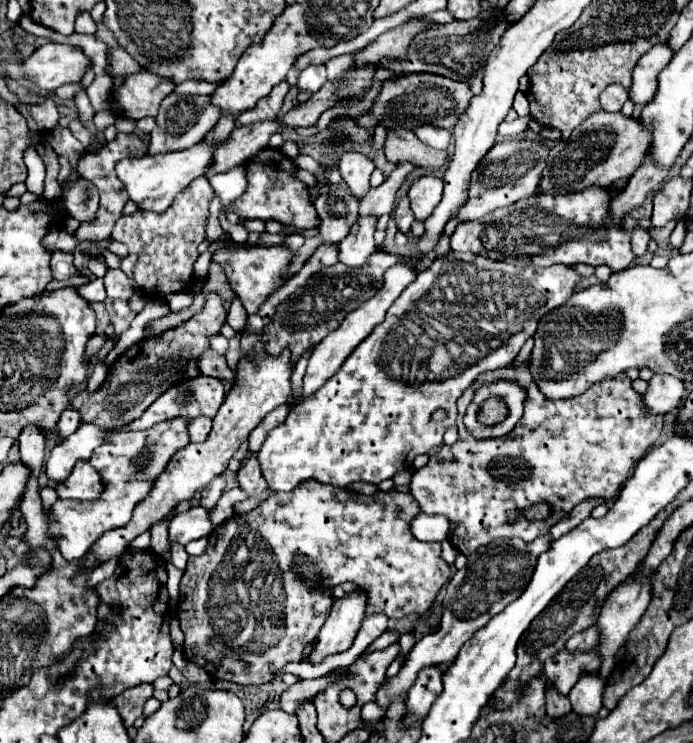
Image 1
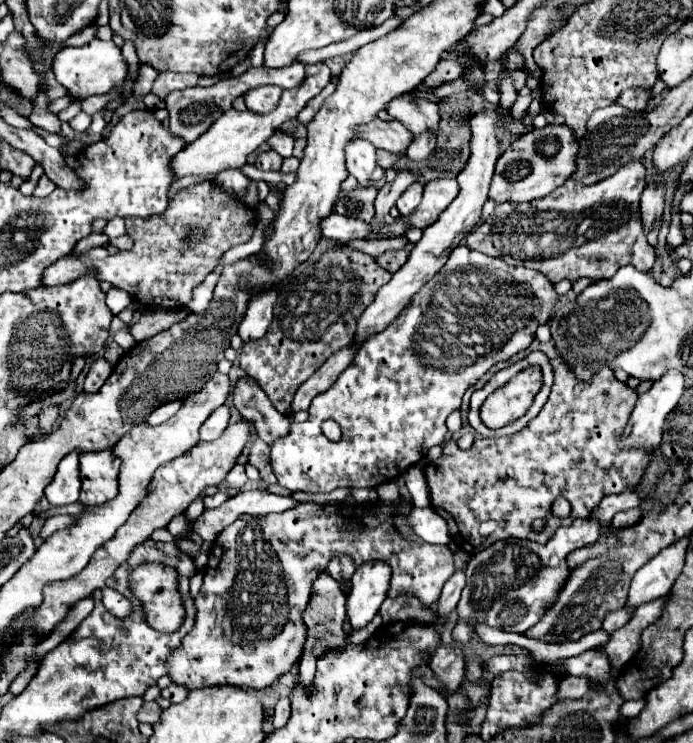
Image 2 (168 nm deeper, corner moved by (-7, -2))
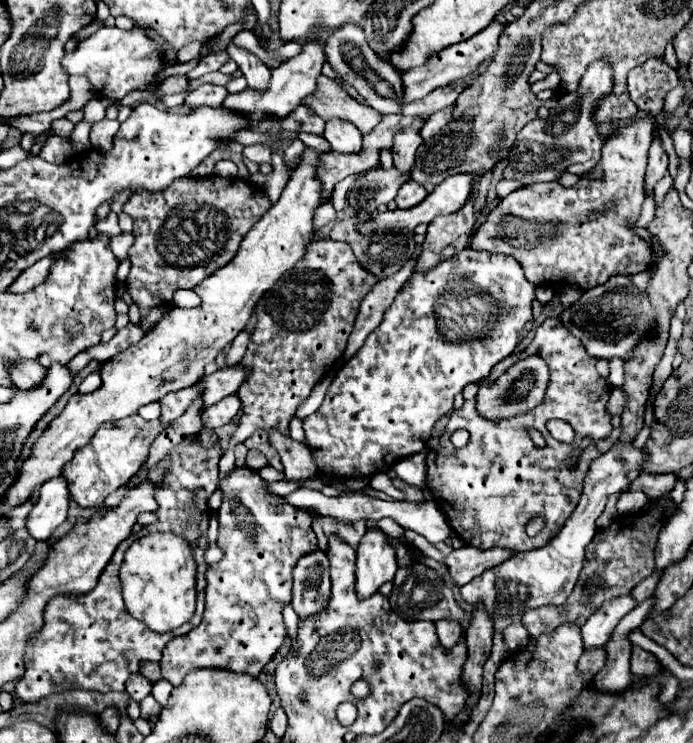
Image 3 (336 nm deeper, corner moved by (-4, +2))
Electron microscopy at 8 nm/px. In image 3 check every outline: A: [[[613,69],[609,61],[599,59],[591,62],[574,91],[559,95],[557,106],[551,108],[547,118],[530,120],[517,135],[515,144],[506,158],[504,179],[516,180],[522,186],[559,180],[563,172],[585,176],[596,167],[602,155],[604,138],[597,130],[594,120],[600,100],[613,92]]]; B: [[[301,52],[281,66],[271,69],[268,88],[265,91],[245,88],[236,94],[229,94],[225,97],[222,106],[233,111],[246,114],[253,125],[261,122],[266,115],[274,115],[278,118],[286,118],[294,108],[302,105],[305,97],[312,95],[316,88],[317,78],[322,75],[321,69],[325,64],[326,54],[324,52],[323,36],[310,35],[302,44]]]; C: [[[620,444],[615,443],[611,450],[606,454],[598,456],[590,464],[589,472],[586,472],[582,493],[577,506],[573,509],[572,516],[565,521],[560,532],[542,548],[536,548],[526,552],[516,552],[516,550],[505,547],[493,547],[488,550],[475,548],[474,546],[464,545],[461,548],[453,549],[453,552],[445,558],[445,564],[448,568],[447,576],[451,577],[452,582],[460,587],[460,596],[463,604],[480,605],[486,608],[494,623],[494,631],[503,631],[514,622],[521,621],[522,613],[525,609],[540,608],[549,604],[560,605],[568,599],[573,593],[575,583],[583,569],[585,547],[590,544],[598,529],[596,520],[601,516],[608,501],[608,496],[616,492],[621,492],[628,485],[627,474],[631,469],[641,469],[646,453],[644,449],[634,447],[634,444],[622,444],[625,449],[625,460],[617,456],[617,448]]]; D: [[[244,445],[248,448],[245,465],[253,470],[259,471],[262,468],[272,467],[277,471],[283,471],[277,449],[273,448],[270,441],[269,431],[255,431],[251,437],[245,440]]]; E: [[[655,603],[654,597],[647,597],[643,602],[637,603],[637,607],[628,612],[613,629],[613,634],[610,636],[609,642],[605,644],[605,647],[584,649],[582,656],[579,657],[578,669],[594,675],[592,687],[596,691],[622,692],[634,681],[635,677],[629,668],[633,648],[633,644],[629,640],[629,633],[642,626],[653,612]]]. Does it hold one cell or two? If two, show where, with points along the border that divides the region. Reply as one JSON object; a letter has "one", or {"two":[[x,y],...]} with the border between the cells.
{"A":"one","B":"one","C":{"two":[[518,553],[515,553],[499,565],[485,569],[460,587]]},"D":{"two":[[248,450],[257,449],[262,452],[267,457],[270,466]]},"E":{"two":[[604,647],[605,661],[602,668],[594,675]]}}

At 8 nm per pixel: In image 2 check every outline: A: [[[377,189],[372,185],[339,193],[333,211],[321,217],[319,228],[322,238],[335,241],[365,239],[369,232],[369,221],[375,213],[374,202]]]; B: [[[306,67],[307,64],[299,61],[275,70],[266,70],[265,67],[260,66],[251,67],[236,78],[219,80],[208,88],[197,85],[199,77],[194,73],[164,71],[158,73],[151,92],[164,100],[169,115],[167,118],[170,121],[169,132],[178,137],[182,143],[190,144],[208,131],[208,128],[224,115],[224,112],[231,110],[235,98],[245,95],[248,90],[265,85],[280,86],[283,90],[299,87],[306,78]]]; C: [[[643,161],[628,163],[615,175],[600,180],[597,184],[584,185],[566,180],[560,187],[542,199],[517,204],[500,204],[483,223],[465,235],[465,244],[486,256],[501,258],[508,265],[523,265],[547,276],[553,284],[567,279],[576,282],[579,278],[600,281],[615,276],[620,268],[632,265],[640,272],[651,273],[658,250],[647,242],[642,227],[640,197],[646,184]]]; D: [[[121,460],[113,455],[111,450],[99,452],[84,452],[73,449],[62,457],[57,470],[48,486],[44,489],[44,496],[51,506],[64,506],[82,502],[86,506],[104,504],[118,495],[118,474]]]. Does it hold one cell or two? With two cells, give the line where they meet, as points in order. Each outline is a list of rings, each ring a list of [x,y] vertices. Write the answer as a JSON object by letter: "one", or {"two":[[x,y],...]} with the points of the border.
{"A":{"two":[[333,211],[341,211],[348,217],[357,218],[368,223]]},"B":{"two":[[197,85],[174,90],[164,100]]},"C":"one","D":{"two":[[82,451],[78,456],[79,499]]}}

